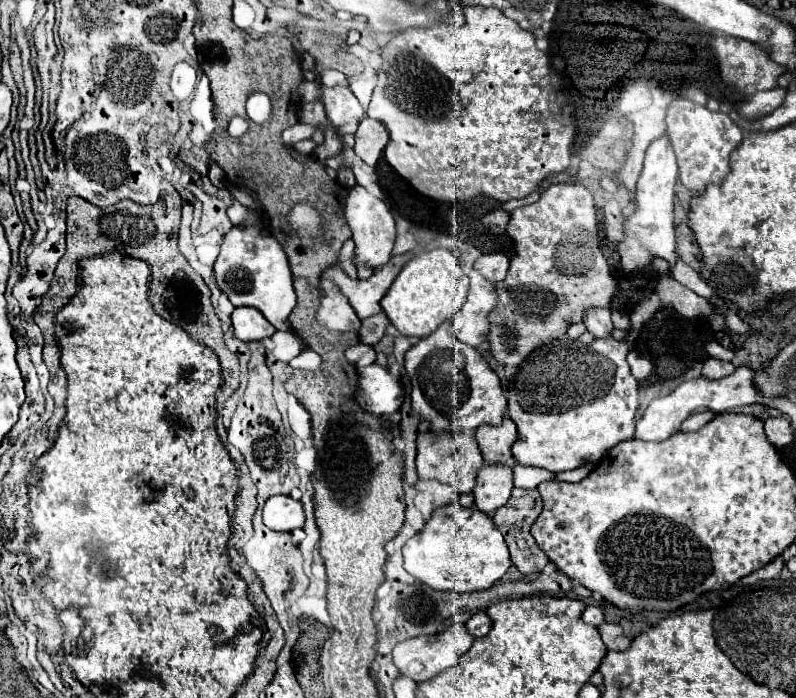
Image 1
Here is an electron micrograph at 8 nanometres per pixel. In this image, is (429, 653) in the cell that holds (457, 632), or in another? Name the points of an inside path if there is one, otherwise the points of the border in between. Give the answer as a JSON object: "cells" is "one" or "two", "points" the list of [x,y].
{"cells":"one","points":[[455,644]]}

